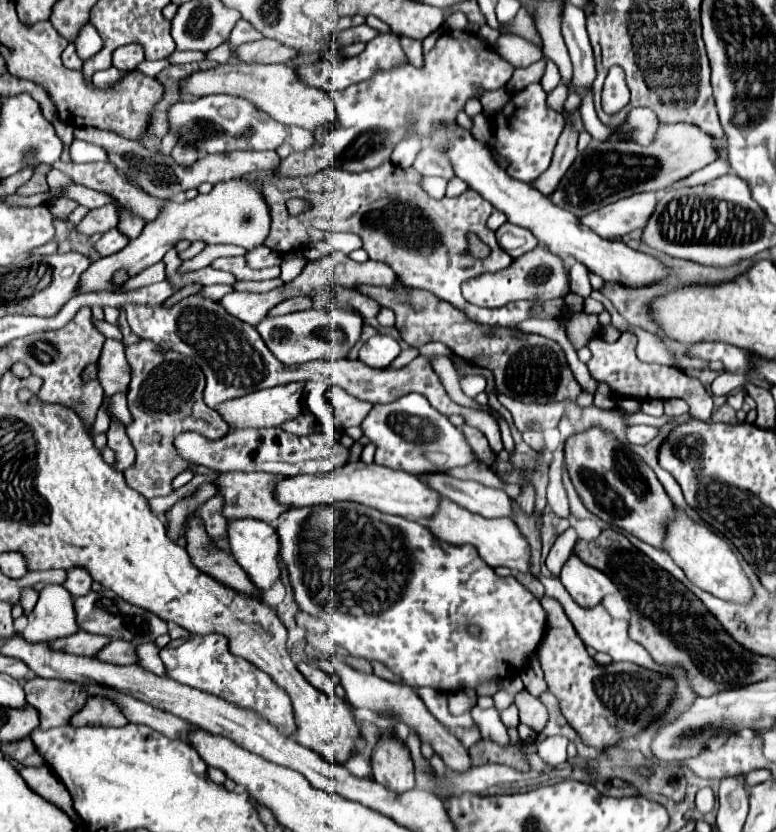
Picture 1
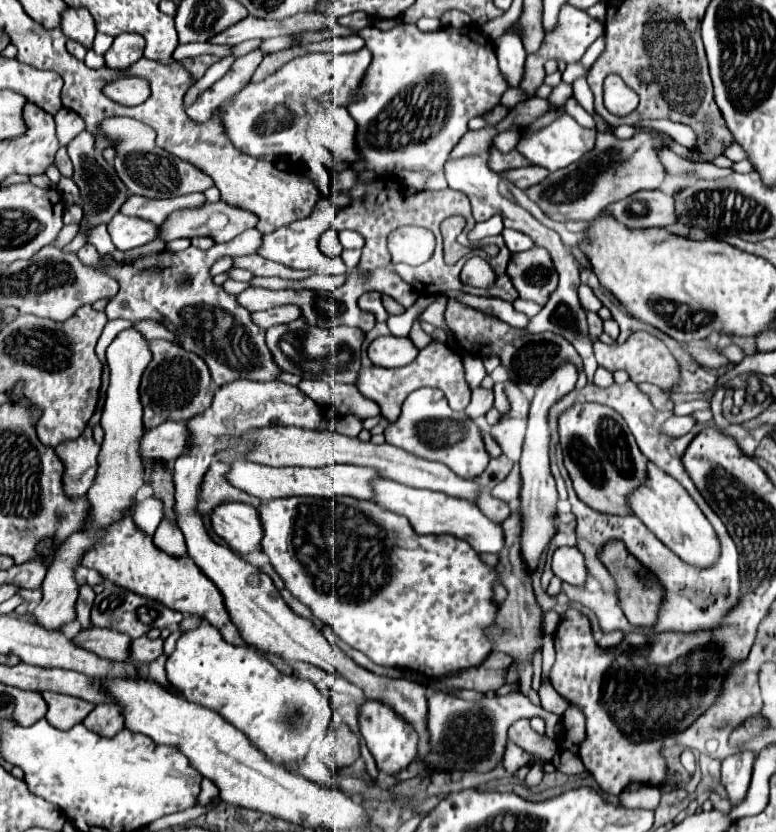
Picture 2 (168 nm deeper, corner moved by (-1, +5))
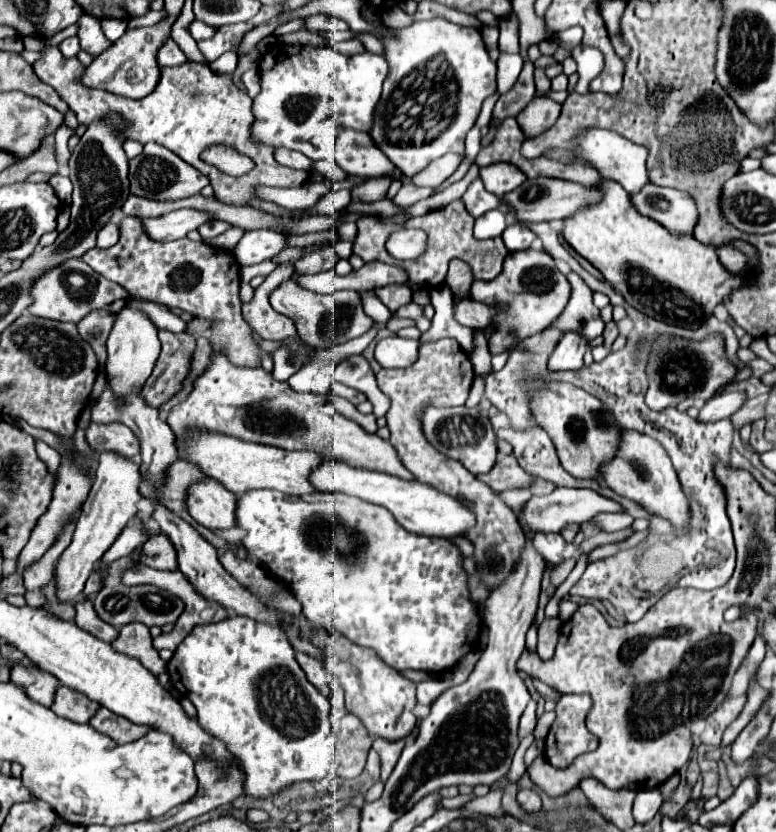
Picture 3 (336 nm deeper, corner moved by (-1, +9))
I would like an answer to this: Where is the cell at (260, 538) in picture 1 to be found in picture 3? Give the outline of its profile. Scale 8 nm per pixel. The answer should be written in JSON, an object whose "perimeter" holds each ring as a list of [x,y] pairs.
{"perimeter":[[[203,478],[193,482],[187,490],[185,506],[195,522],[205,528],[233,528],[233,510],[235,510],[235,494],[225,490],[217,480]]]}

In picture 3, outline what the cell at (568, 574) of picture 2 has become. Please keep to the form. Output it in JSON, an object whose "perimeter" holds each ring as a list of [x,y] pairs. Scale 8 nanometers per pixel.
{"perimeter":[[[533,532],[531,534],[533,548],[553,566],[563,562],[563,550],[565,550],[565,540],[561,534],[545,534],[545,532]]]}

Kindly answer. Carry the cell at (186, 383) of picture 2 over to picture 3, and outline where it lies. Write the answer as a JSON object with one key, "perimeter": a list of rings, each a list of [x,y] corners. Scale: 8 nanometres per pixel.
{"perimeter":[[[159,330],[161,354],[147,382],[143,384],[143,394],[149,406],[159,408],[167,402],[179,388],[189,372],[189,358],[195,350],[195,336],[173,334],[169,330]]]}

